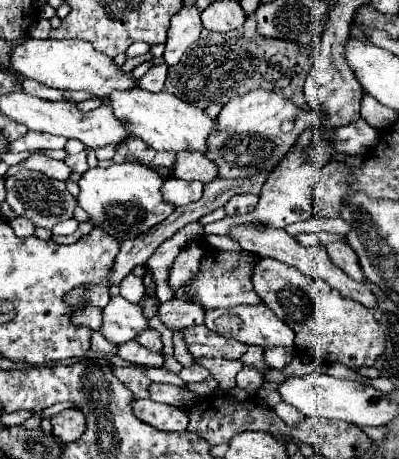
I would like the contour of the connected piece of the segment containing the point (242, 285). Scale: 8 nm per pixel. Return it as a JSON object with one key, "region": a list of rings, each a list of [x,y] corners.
{"region":[[[206,247],[206,253],[200,261],[200,271],[198,275],[194,275],[190,279],[190,283],[182,285],[178,291],[174,291],[174,297],[176,299],[190,299],[192,303],[198,303],[202,305],[204,309],[210,309],[210,307],[236,307],[236,305],[242,305],[242,303],[260,303],[260,297],[258,293],[254,293],[254,287],[252,287],[252,269],[258,261],[258,255],[256,253],[246,253],[244,249],[240,251],[220,251],[220,249],[212,249],[212,247]]]}

